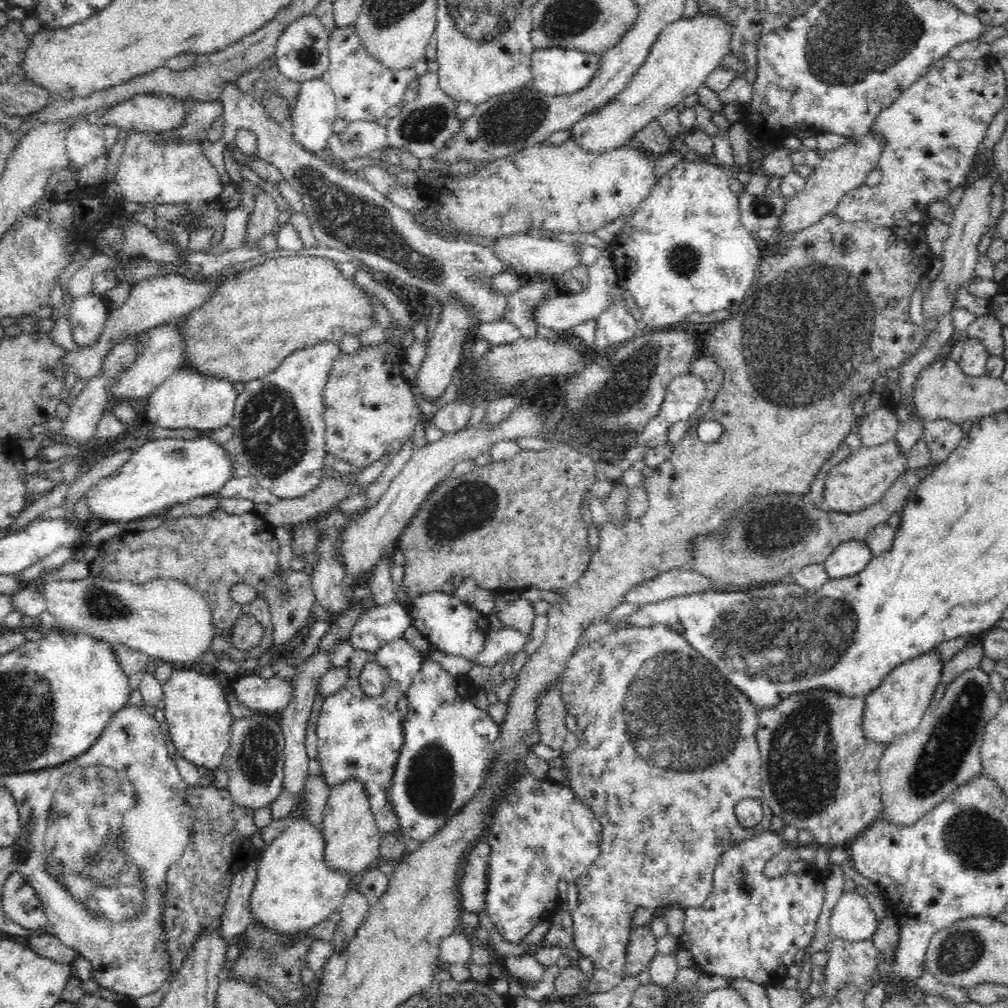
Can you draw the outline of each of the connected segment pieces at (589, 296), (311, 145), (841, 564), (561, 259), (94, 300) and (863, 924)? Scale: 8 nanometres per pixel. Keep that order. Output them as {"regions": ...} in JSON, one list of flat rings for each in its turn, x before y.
{"regions":[[[604,250,600,258,588,267,589,282,585,290,577,294,554,293,544,299,536,308,534,318,537,325,553,328,555,331,568,330,586,320,597,319,613,301,614,288,620,285,612,254]],[[324,78,306,80,300,84,301,90,291,114,291,129,294,140,308,152,320,154,328,146,328,140,332,136,334,120,337,116,337,104,335,94]],[[851,540,838,545,823,566,828,578,844,578,862,572,872,558,872,551,866,541]],[[526,232,500,237,496,241,497,243,491,248,491,251,504,263,508,271,514,272,524,279,536,274,550,275,554,278,581,264,580,242,566,244,563,241,538,237,536,234,529,235]],[[92,290,70,301,69,321,76,344,89,347,96,344,108,320,110,305,104,295,94,295]],[[844,890,830,918,832,938,850,941,873,940,879,922,870,902,860,891]]]}

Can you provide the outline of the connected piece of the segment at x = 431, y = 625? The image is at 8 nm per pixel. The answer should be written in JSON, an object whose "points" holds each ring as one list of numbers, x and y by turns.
{"points":[[429,592,416,595,409,601,413,625,427,638,432,649,463,656,477,664,477,656,485,647,489,633,487,615,474,610,455,593]]}

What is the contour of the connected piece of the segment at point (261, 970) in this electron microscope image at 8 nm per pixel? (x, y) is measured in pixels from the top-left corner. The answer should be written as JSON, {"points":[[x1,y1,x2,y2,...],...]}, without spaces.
{"points":[[252,918,251,924,246,928,242,935,238,935,243,939,238,944,242,953,236,960,236,965,230,969,230,980,242,980,243,982,251,982,255,984,257,980,266,981,266,983,274,983,274,988,285,996,286,1000,298,1002,301,999,304,984,301,982,301,971,307,966,307,956,313,942,316,940,310,937,310,934,299,935,280,935,274,933,264,927,258,925,258,922]]}

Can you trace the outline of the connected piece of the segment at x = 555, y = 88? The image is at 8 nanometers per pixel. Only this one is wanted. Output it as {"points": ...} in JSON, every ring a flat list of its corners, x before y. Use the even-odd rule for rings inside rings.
{"points":[[546,47,535,50,531,54,533,89,550,96,578,93,590,84,590,80,598,74,601,54,582,52,576,49]]}

